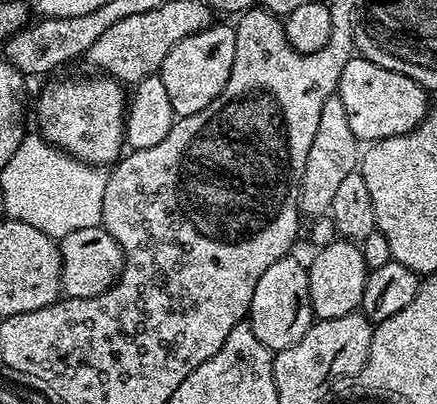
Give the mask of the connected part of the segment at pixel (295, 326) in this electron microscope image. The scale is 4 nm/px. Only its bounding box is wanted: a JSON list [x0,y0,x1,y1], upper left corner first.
[248,254,316,353]

